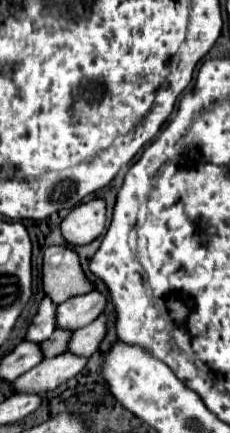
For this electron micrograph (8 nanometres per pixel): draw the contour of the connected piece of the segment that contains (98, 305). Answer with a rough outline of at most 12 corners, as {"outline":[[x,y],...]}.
{"outline":[[100,291],[58,305],[56,325],[80,329],[106,307]]}

